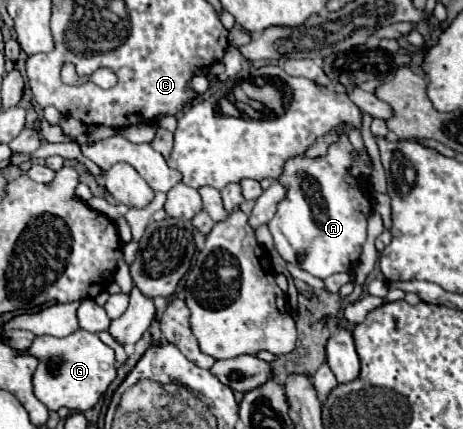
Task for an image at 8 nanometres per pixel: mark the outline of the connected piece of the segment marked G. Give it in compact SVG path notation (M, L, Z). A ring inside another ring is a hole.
M78 329L62 339L40 335L22 355L32 355L38 359L38 367L32 377L34 393L52 411L58 411L60 407L68 407L80 413L92 409L116 377L114 351L104 345L98 335L84 329Z

